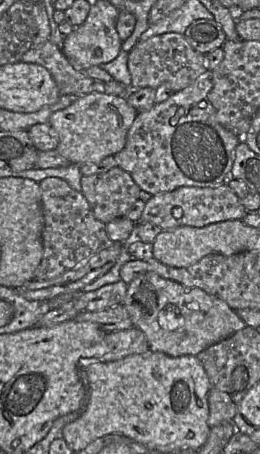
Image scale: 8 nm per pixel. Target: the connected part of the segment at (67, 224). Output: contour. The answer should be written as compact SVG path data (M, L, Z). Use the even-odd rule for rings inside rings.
M47 177L39 184L44 216L43 257L34 279L57 277L113 245L114 242L106 233L106 224L95 217L81 191L76 191L68 182L58 177Z

